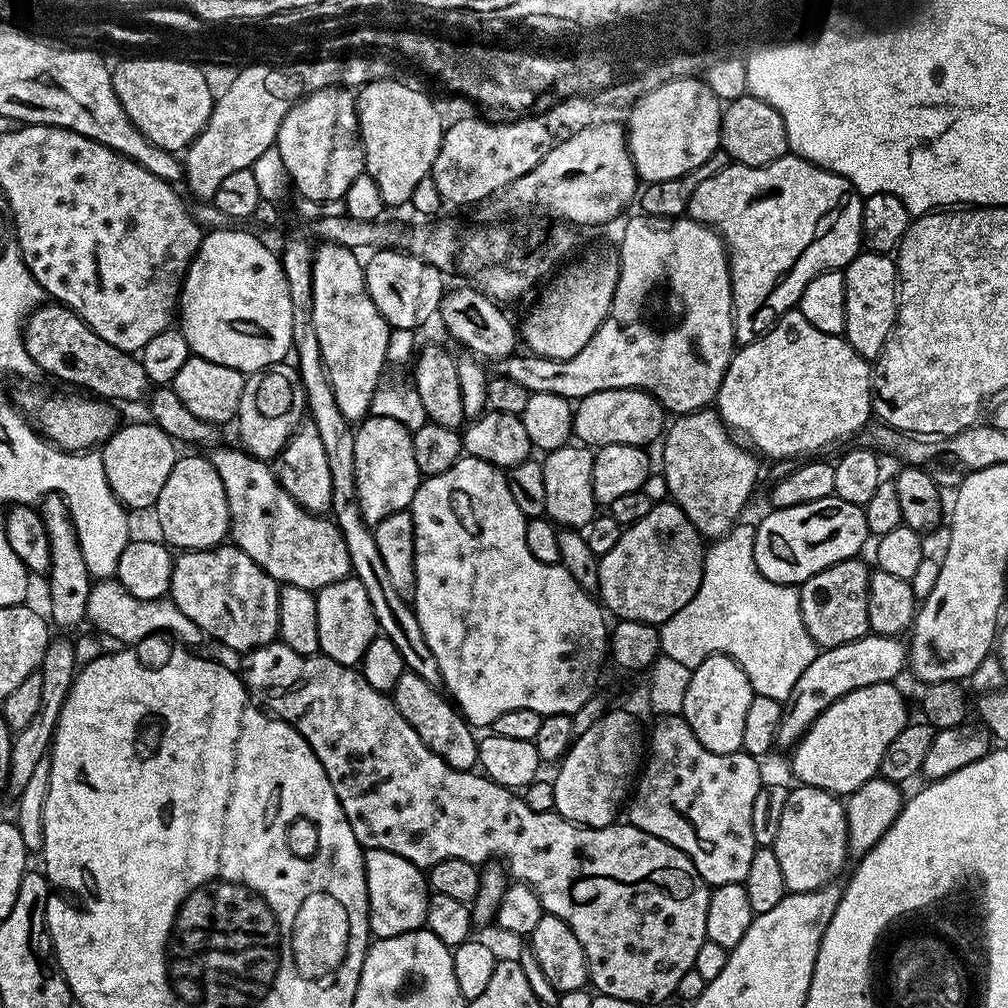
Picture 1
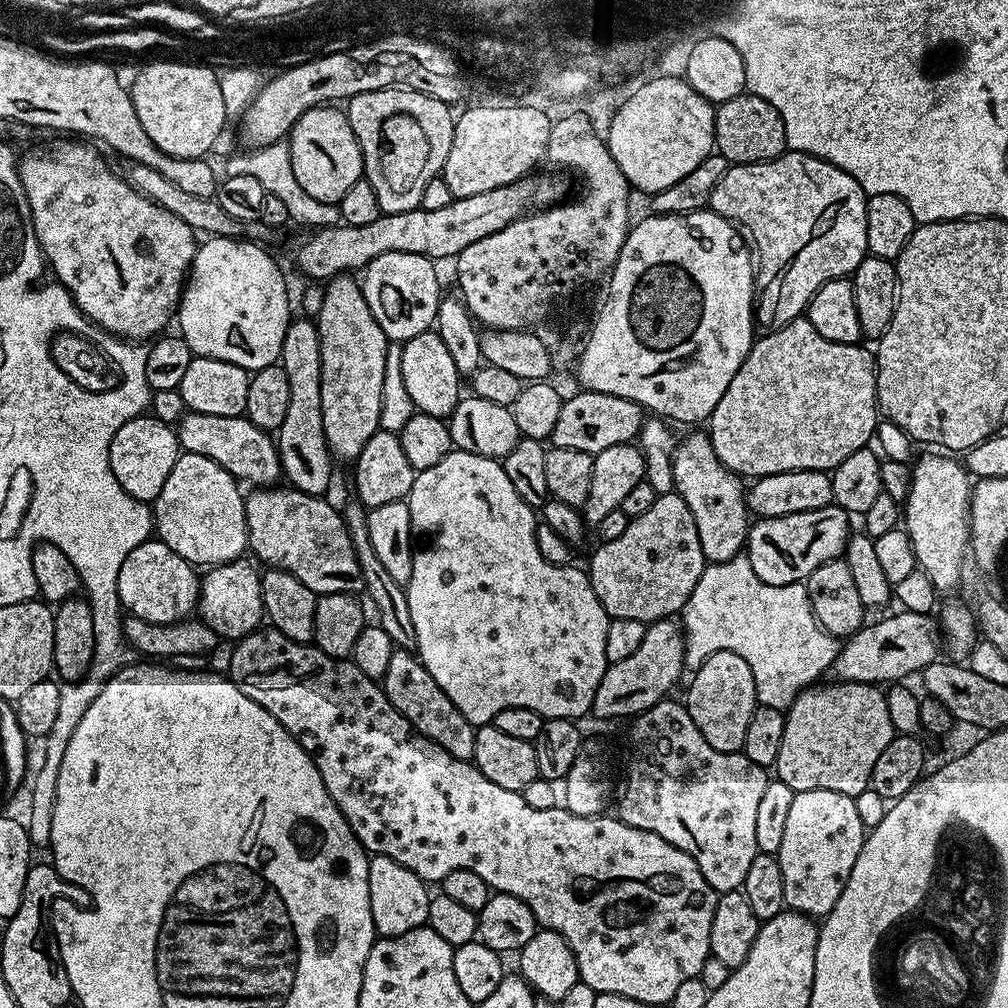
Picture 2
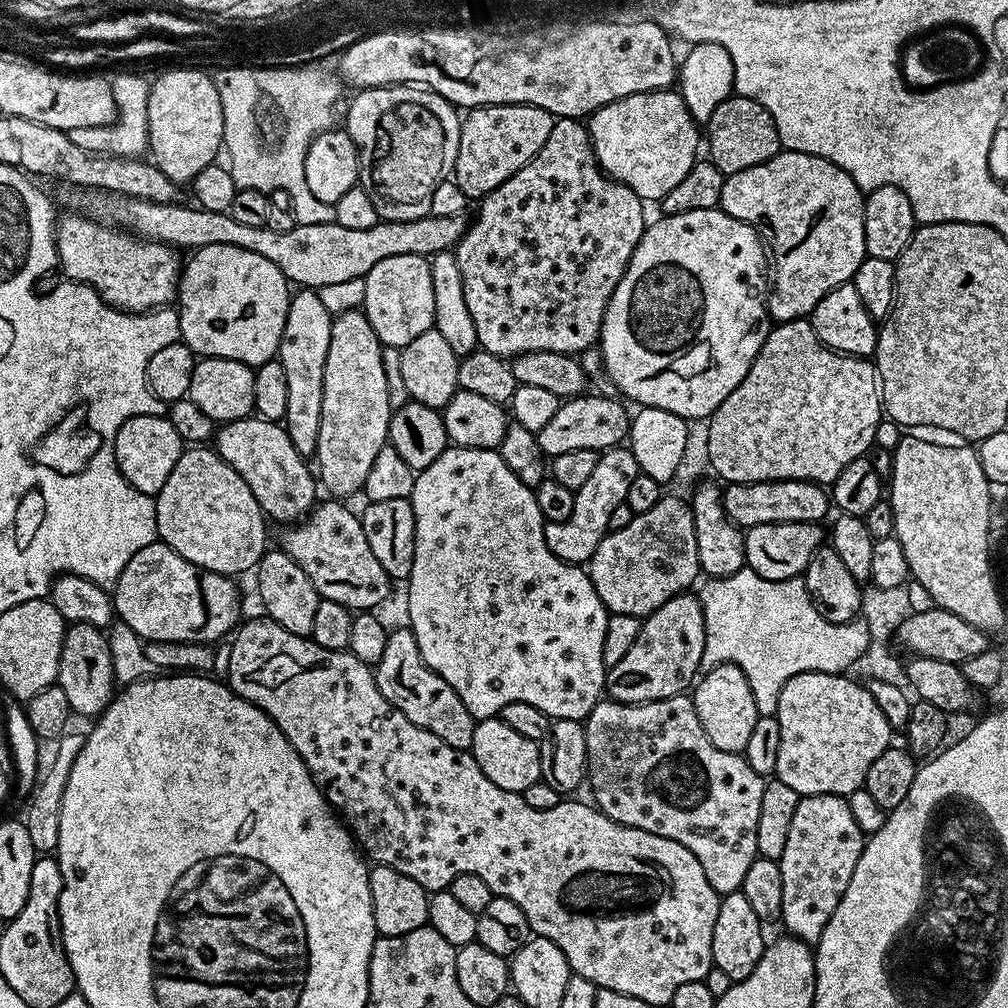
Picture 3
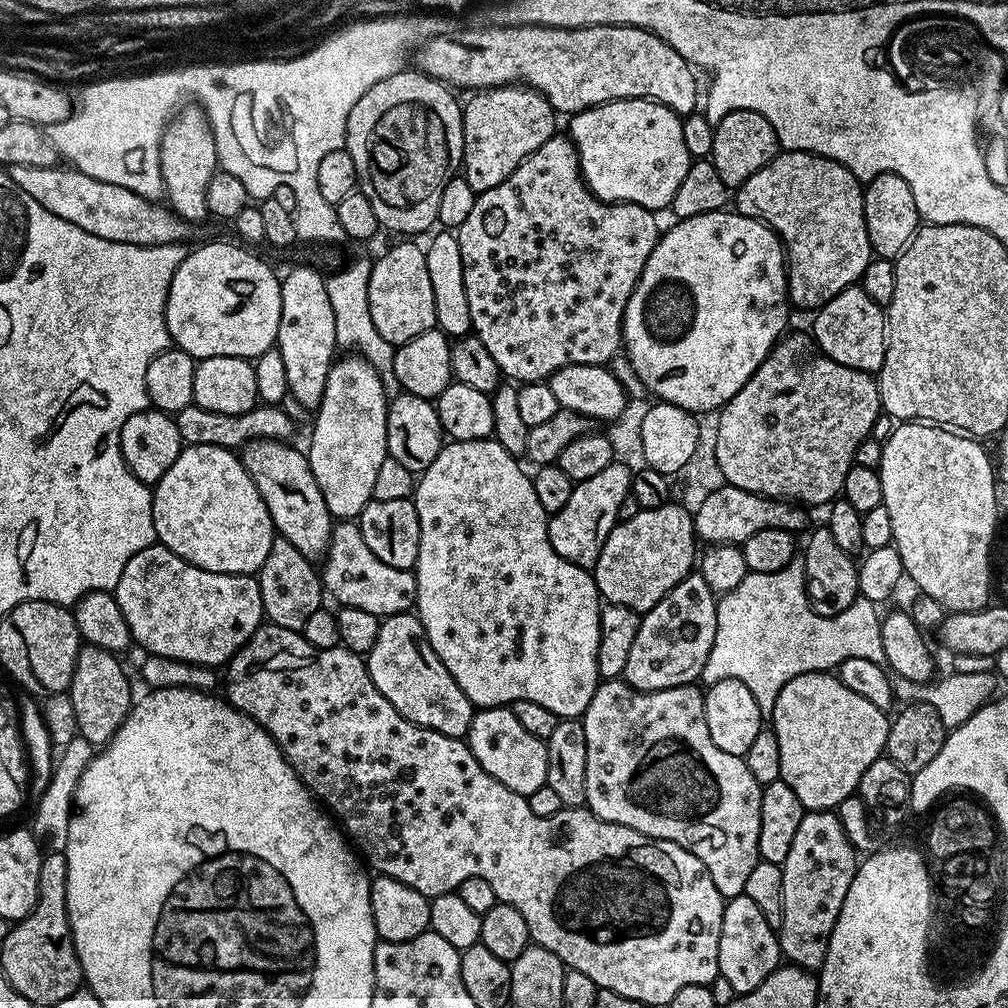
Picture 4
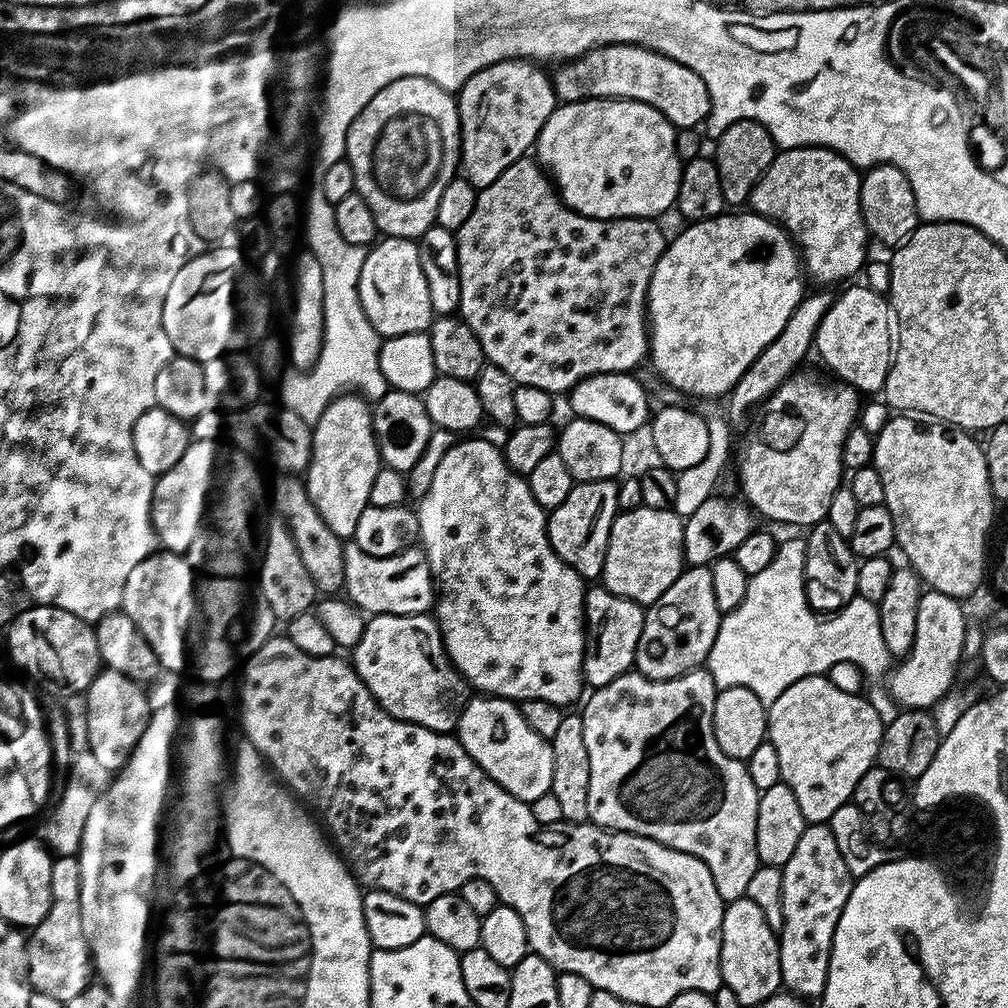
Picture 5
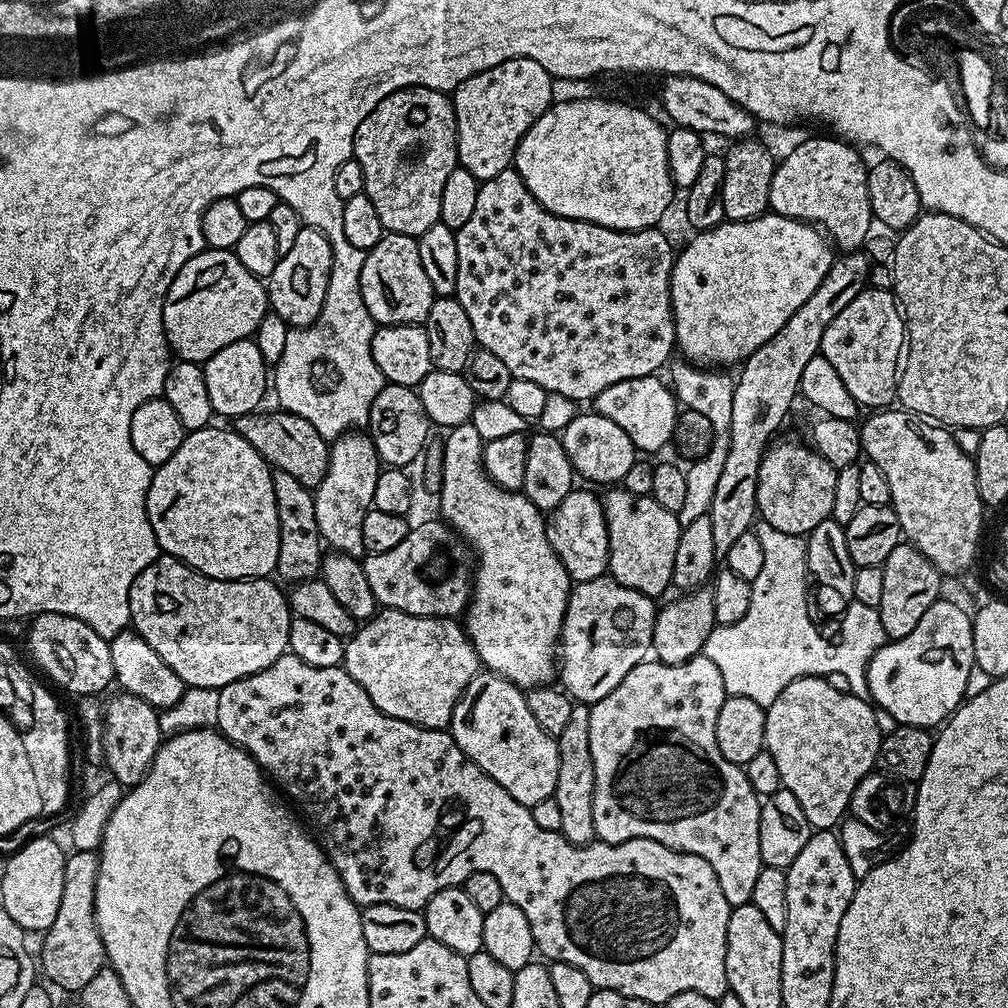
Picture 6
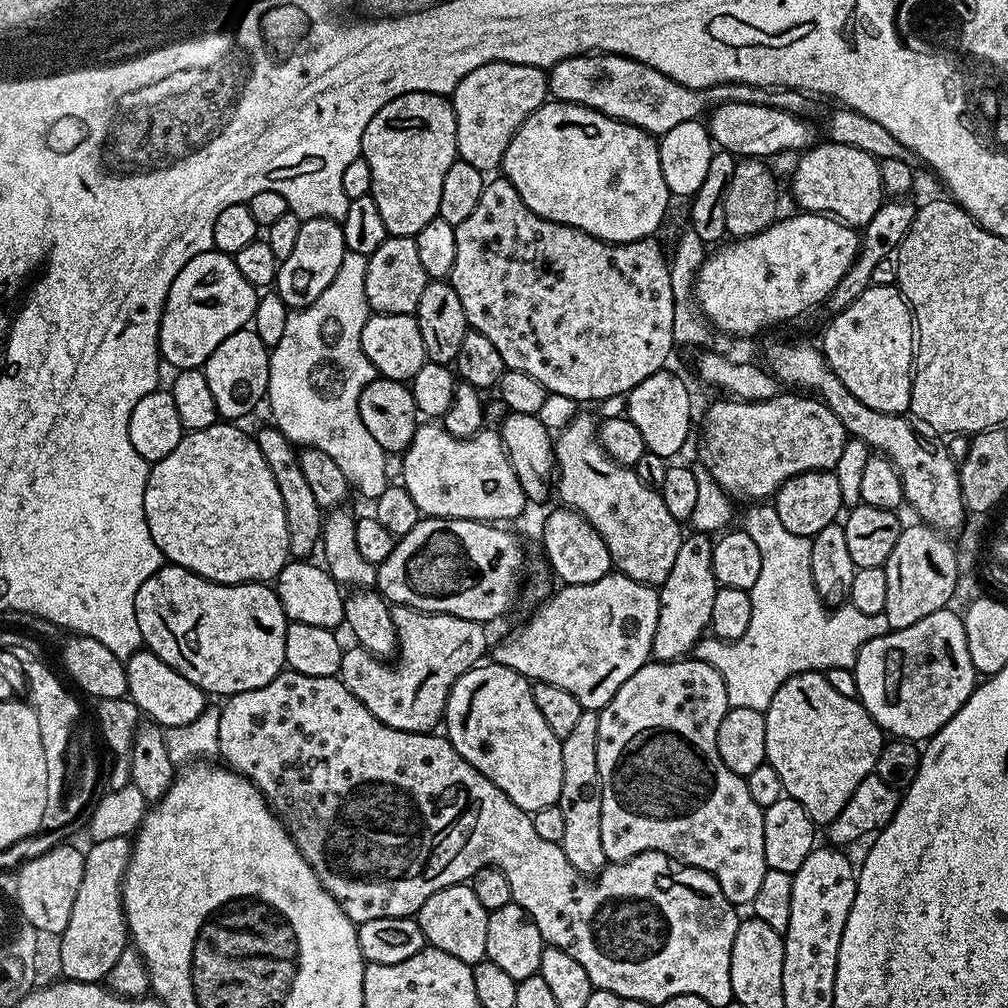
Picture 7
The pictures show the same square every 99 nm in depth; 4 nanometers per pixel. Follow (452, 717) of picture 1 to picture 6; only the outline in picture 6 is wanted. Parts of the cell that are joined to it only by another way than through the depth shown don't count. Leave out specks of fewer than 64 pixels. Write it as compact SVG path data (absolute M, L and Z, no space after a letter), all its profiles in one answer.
M381 611L371 620L361 623L344 645L344 663L342 665L370 694L374 706L380 712L417 724L420 728L447 729L452 723L454 706L460 696L470 686L470 682L481 671L482 665L474 646L468 640L468 633L455 619L447 616L415 616L405 612Z

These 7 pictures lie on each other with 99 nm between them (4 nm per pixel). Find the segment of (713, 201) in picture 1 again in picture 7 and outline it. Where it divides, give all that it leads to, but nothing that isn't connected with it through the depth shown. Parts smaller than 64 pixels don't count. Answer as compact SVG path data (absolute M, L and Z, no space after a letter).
M820 142L799 157L792 172L792 196L797 209L835 216L860 230L874 218L886 200L880 174L880 160L854 146Z

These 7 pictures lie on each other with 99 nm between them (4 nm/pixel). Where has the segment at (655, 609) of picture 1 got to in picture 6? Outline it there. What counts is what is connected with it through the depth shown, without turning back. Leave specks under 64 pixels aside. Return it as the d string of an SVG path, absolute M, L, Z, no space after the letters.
M616 486L605 491L604 517L608 523L608 572L622 586L630 586L630 590L638 590L642 594L653 598L660 598L667 588L673 587L674 554L678 550L678 538L682 527L680 517L675 512L666 510L666 506L658 506L658 502L651 496L635 496Z

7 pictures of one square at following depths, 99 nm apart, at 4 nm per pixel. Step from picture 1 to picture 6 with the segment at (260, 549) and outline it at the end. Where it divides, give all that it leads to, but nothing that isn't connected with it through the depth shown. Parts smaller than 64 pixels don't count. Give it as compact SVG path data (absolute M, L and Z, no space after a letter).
M443 519L424 520L420 525L409 527L406 538L402 538L402 542L398 542L398 546L394 546L394 550L386 550L385 552L374 552L363 557L362 563L366 570L366 582L370 582L370 590L374 592L374 598L377 605L381 609L391 610L394 612L405 612L406 614L414 614L415 616L447 616L456 618L461 615L468 607L468 601L472 598L472 585L474 583L474 560L470 555L470 549Z

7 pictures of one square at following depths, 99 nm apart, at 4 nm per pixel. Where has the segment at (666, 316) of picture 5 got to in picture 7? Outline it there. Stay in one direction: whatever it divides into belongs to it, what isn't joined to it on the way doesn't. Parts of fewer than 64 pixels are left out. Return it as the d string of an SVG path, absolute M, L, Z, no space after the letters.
M805 211L796 215L800 216L788 216L785 220L784 217L778 218L769 228L753 236L733 239L728 242L732 244L717 247L713 251L717 252L705 259L696 275L694 299L717 333L752 336L763 328L784 324L820 303L823 305L850 270L859 254L861 233L835 216Z

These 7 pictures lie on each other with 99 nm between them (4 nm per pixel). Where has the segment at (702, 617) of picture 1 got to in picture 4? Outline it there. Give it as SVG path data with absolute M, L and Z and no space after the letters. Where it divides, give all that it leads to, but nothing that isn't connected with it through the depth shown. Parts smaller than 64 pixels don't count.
M793 558L785 568L777 572L749 572L746 578L742 578L742 582L738 582L738 586L734 586L734 590L723 593L717 599L716 606L717 633L699 679L705 685L722 682L726 678L742 682L742 686L746 686L746 690L754 694L754 702L758 702L761 717L771 717L782 686L802 674L836 670L848 658L866 658L884 664L880 629L882 616L881 613L876 613L879 612L877 605L858 598L837 616L818 615L809 601L799 559Z

